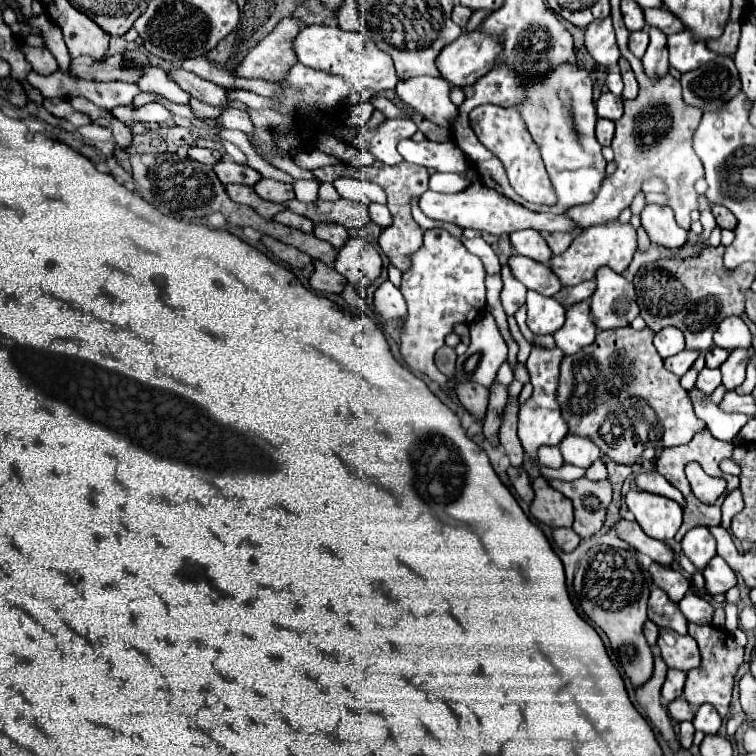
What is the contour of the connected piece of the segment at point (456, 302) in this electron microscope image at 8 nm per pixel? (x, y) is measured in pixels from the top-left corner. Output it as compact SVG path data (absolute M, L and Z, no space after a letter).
M430 229L424 233L424 245L412 257L410 273L402 275L402 295L408 303L408 319L402 325L400 353L412 371L428 375L438 385L446 385L448 377L434 365L434 353L444 345L444 337L458 323L472 323L486 311L486 271L482 261L468 253L458 237L446 229Z

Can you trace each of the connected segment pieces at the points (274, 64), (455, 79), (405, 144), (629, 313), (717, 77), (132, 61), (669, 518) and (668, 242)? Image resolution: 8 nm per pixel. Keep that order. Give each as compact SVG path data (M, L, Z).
M286 17L282 19L274 31L264 37L244 59L242 63L234 69L236 77L244 79L264 79L264 81L282 81L290 67L296 63L294 51L292 51L292 41L302 29L298 25L300 21Z
M472 31L446 45L436 59L436 67L450 85L466 87L496 65L500 51L502 45L498 45L494 37L486 37L482 31Z
M402 139L398 143L398 153L404 157L404 161L422 165L426 169L450 171L450 173L466 171L466 155L452 141L434 143L424 139L422 143L416 143L414 139Z
M600 267L596 271L596 291L590 297L590 313L600 331L630 325L640 313L634 285L610 267Z
M716 57L700 69L684 73L680 85L688 105L714 111L740 93L740 75L732 57Z
M134 49L106 57L102 61L90 61L90 57L78 57L70 61L70 73L90 81L126 81L138 83L148 67L150 59L144 51Z
M630 491L626 495L626 503L634 513L638 525L652 539L670 541L682 525L682 507L676 501L644 491Z
M646 205L640 213L640 221L650 241L656 245L676 249L676 247L682 247L688 237L688 231L676 223L670 207Z

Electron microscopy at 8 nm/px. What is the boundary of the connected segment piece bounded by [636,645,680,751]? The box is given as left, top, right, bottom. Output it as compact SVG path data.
M658 645L652 647L652 653L654 653L654 675L652 675L652 679L646 685L636 689L636 701L644 709L644 715L652 721L652 725L666 739L670 749L678 751L680 743L678 743L676 733L672 729L672 719L666 713L666 709L660 705L660 689L662 689L662 683L664 683L668 667L666 667L666 663L662 661L662 657L658 653Z

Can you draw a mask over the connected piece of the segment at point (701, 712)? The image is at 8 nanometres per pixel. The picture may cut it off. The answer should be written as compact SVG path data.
M702 705L698 711L696 711L696 717L692 719L692 725L706 733L706 735L716 735L720 731L720 725L722 725L722 719L718 717L718 713L714 711L712 705Z

